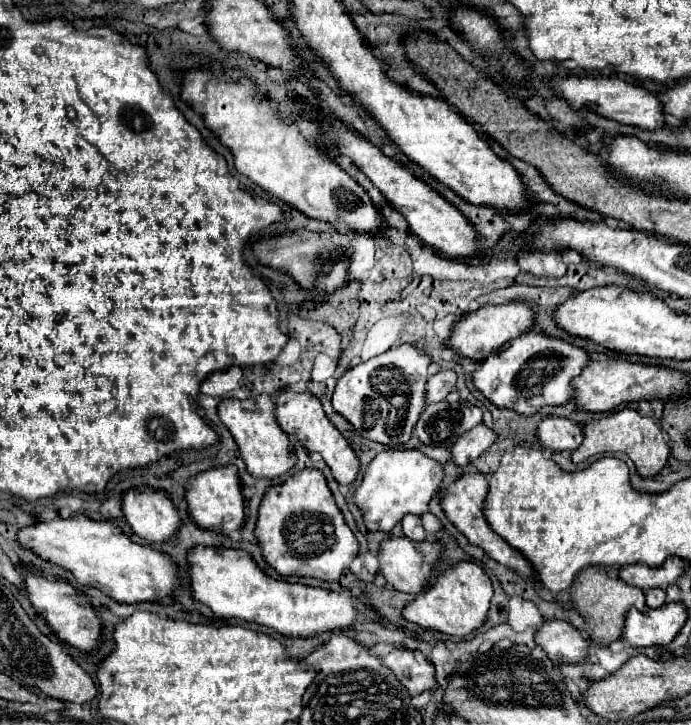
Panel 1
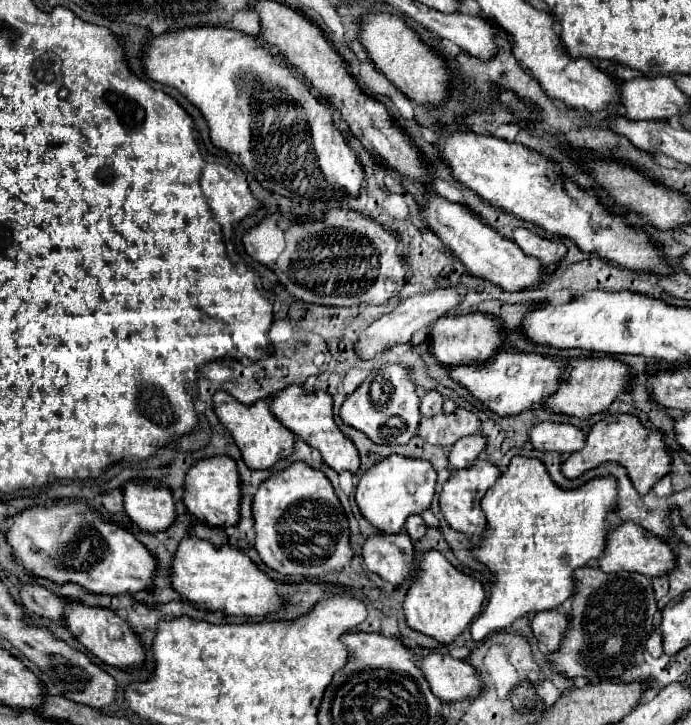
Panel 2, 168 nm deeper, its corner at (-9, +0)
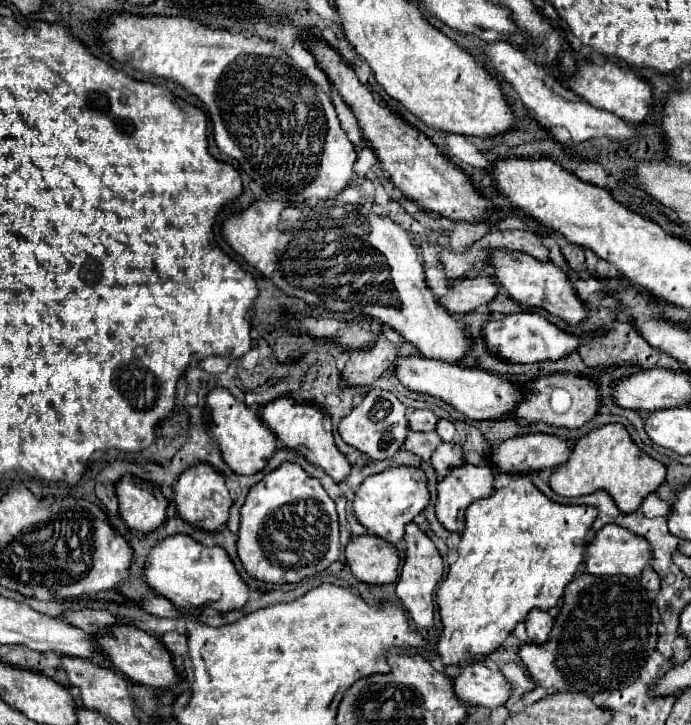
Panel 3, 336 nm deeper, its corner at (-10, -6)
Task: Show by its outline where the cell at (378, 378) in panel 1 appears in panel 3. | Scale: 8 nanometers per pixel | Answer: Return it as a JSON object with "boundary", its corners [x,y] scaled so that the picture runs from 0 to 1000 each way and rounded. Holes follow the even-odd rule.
{"boundary":[[[541,535],[530,543],[521,560],[515,560],[501,577],[495,577],[489,596],[501,612],[518,618],[538,634],[567,632],[582,618],[582,610],[593,596],[593,585],[588,582],[588,560],[567,541]]]}

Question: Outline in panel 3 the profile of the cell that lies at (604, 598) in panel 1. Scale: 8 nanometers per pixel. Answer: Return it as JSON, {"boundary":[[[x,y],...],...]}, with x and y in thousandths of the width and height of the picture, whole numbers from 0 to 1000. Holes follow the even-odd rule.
{"boundary":[[[845,789],[836,792],[819,808],[816,836],[810,841],[810,850],[805,852],[796,883],[787,891],[776,891],[767,886],[758,888],[753,894],[753,910],[764,921],[770,938],[784,949],[802,946],[808,954],[845,954],[851,960],[860,960],[865,954],[889,952],[923,938],[926,924],[949,897],[952,858],[955,858],[952,839],[923,797],[915,800],[906,794],[865,797],[860,792]]]}

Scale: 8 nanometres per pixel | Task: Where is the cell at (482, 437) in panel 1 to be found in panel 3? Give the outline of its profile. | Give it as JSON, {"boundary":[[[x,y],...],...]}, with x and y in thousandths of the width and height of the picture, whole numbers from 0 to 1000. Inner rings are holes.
{"boundary":[[[648,610],[637,612],[637,615],[628,621],[622,637],[625,637],[625,643],[628,643],[628,648],[634,651],[637,659],[643,659],[645,654],[651,654],[651,648],[654,648],[657,643],[674,640],[674,637],[671,637],[671,623],[669,623],[666,612],[648,612]]]}

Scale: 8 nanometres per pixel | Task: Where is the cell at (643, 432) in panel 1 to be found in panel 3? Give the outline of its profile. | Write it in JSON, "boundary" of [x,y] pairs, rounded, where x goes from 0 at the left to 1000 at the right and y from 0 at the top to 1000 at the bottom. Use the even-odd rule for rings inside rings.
{"boundary":[[[877,585],[851,596],[831,615],[831,623],[819,640],[810,640],[796,657],[796,673],[810,684],[842,684],[857,676],[877,676],[900,706],[918,706],[929,690],[949,679],[964,662],[964,643],[938,626],[932,626],[909,593],[900,585]]]}

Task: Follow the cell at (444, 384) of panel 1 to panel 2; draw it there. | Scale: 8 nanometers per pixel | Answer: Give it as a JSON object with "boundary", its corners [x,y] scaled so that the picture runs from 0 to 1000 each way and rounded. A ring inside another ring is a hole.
{"boundary":[[[624,538],[624,541],[618,541],[618,543],[612,546],[606,566],[609,566],[612,574],[630,574],[630,571],[638,568],[638,560],[641,560],[641,546],[638,546],[635,541]]]}

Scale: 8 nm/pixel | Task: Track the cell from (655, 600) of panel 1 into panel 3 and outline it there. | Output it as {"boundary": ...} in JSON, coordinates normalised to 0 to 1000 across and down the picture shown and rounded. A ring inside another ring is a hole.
{"boundary":[[[941,781],[929,789],[926,800],[929,800],[929,808],[932,808],[935,814],[944,814],[944,817],[952,817],[952,814],[955,814],[955,794],[952,794]]]}

